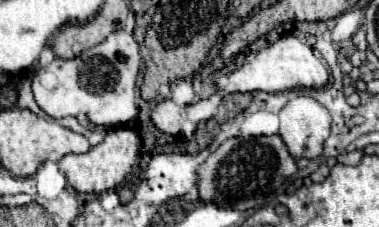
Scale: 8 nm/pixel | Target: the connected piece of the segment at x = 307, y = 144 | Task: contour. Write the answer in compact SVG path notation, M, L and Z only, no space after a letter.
M297 95L279 111L281 129L287 149L295 159L315 159L323 153L323 143L331 131L331 113L311 95Z

